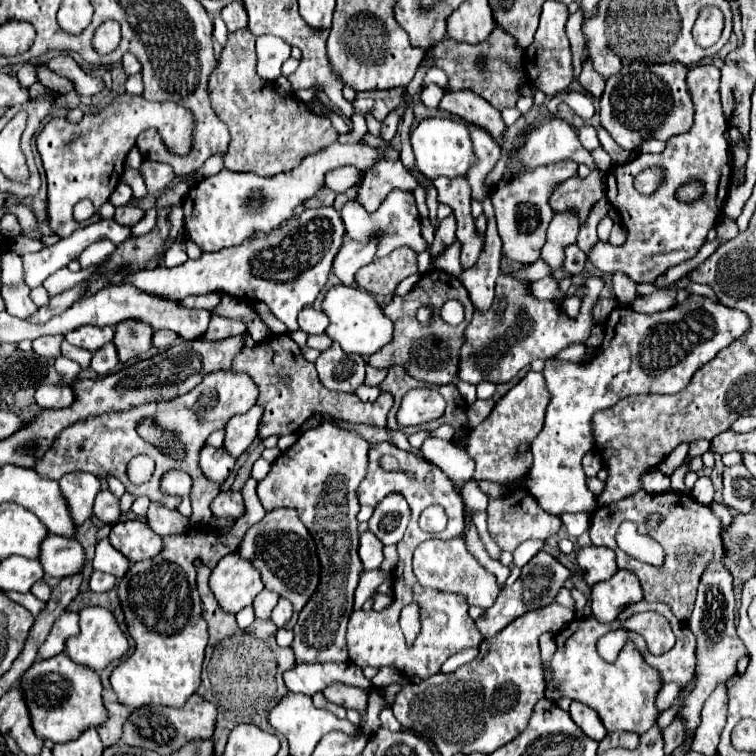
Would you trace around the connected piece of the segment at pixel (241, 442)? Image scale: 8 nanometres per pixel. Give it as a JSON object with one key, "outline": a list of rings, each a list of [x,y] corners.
{"outline":[[[252,406],[248,412],[234,416],[228,424],[226,424],[226,440],[224,440],[224,448],[228,450],[228,454],[232,454],[234,458],[238,458],[256,438],[258,434],[258,422],[262,418],[264,410],[262,406]]]}

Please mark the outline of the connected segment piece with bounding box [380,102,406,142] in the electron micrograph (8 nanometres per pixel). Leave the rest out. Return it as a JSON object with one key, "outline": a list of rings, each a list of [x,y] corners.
{"outline":[[[402,102],[400,110],[398,110],[398,112],[388,114],[388,118],[382,122],[382,128],[380,128],[380,138],[382,138],[384,142],[390,142],[390,140],[394,138],[396,128],[398,128],[398,120],[400,120],[400,116],[402,116],[402,112],[404,112],[404,106],[406,106],[406,104]]]}

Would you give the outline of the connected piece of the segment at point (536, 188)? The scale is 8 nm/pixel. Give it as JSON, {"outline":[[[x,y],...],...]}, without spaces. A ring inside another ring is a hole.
{"outline":[[[556,162],[552,166],[540,166],[532,174],[522,174],[516,182],[498,182],[492,188],[492,206],[496,214],[498,234],[502,238],[502,254],[520,264],[532,264],[540,258],[540,248],[546,242],[546,230],[554,216],[548,206],[548,194],[552,194],[552,186],[556,182],[564,182],[574,176],[578,164],[574,162]]]}

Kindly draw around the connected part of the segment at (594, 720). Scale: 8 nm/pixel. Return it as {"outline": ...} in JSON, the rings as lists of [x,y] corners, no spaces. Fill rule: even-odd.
{"outline":[[[572,702],[572,706],[570,706],[570,716],[572,716],[572,720],[586,732],[586,736],[592,738],[592,740],[596,740],[596,742],[600,742],[600,740],[608,734],[606,728],[604,728],[604,724],[600,722],[598,714],[596,714],[592,708],[588,708],[586,704]]]}

